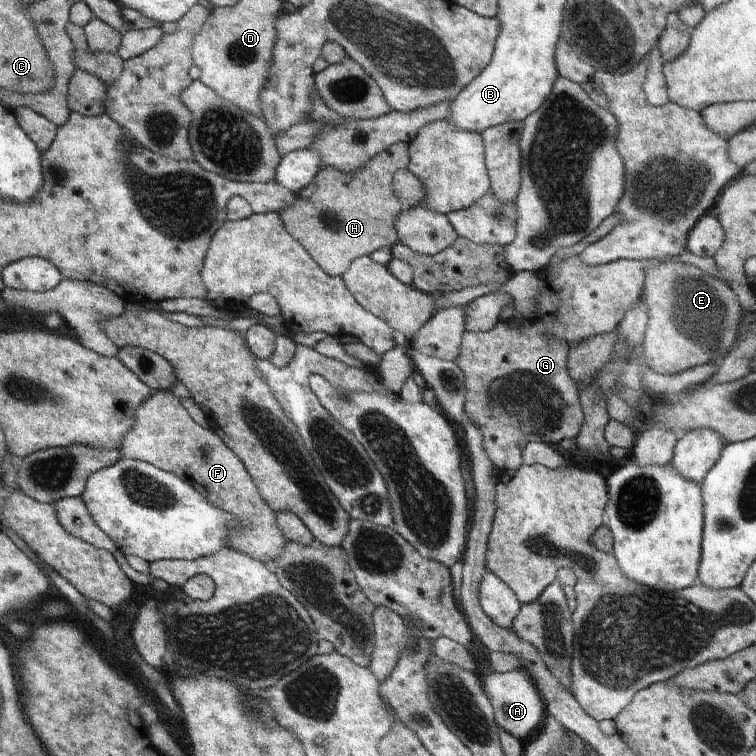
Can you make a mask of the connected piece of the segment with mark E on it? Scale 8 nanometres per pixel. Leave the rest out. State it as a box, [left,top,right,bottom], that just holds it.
[640,261,743,376]

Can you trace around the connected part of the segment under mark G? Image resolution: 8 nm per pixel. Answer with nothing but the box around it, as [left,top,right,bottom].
[453,321,585,469]

